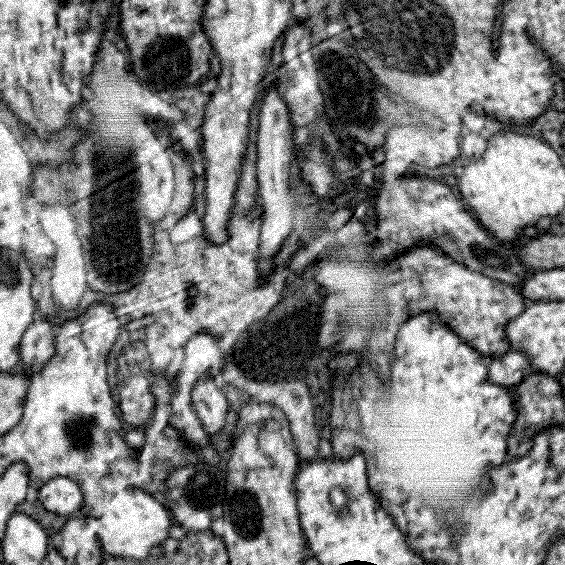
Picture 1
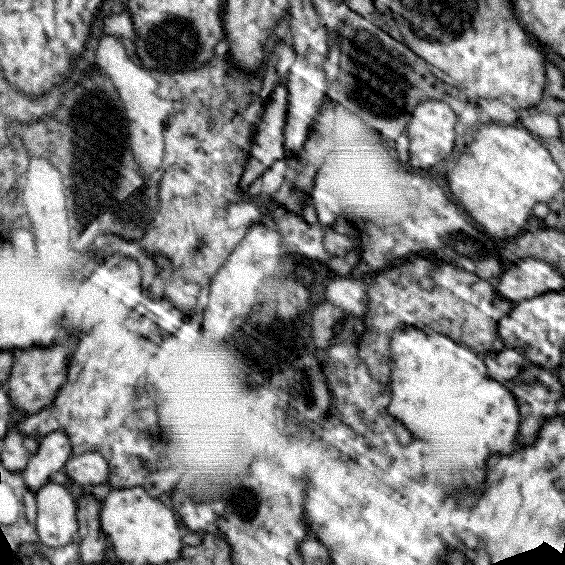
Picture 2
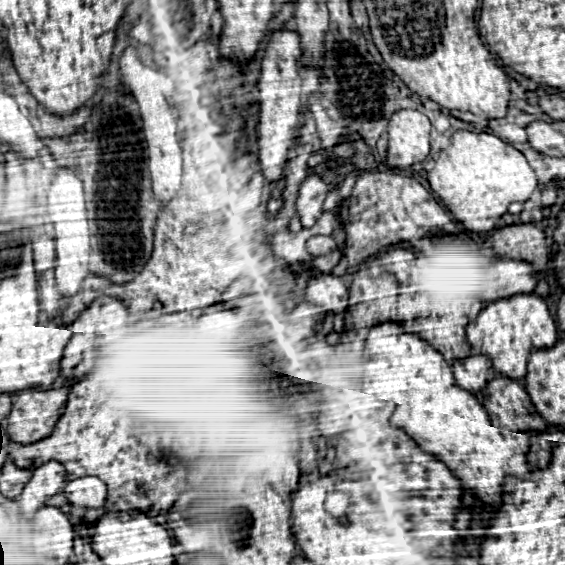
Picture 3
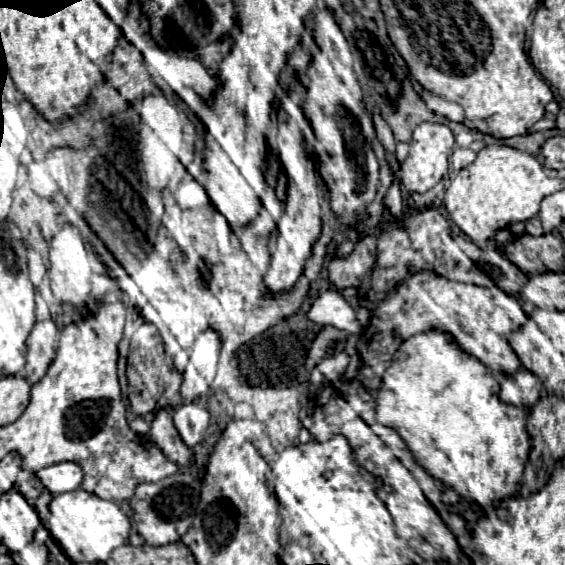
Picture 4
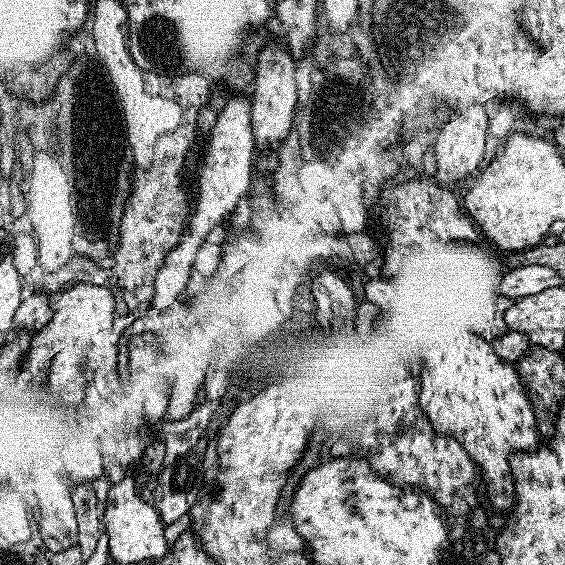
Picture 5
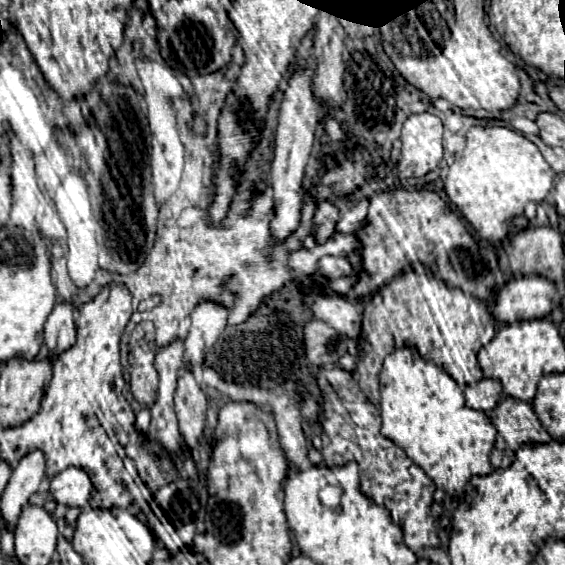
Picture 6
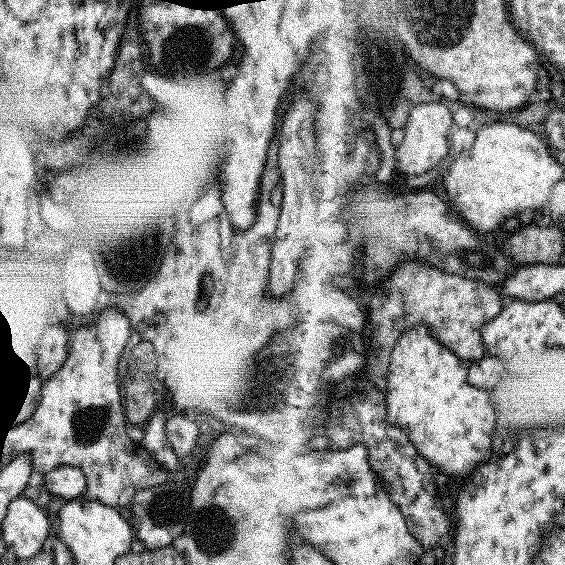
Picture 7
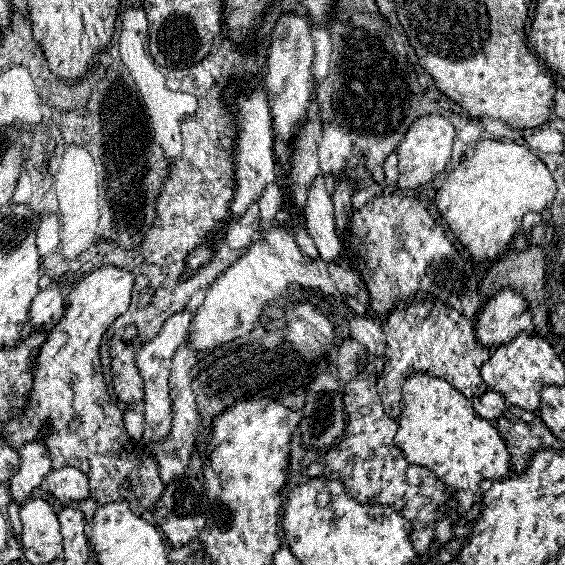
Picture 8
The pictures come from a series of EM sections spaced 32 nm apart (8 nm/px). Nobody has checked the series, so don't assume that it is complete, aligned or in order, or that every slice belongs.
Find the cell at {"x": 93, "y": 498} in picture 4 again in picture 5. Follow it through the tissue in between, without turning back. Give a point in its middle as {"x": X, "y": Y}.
{"x": 133, "y": 532}

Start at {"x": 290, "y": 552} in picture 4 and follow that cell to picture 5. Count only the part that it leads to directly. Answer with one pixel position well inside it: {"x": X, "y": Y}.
{"x": 282, "y": 538}

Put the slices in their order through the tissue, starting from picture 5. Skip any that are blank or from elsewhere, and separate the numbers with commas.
5, 8, 2, 3, 6, 1, 7, 4

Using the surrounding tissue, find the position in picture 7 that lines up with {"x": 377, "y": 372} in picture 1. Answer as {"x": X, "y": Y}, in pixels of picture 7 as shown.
{"x": 375, "y": 385}

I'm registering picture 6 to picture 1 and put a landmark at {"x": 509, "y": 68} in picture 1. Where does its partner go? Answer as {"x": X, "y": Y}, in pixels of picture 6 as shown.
{"x": 476, "y": 64}

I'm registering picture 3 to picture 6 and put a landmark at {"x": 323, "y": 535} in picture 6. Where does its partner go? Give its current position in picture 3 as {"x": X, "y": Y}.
{"x": 327, "y": 543}

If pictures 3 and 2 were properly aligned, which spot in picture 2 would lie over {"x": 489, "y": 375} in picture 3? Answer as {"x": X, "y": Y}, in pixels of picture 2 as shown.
{"x": 522, "y": 365}

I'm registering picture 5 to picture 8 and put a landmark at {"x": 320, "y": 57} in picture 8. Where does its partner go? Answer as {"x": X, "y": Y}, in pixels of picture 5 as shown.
{"x": 301, "y": 100}

